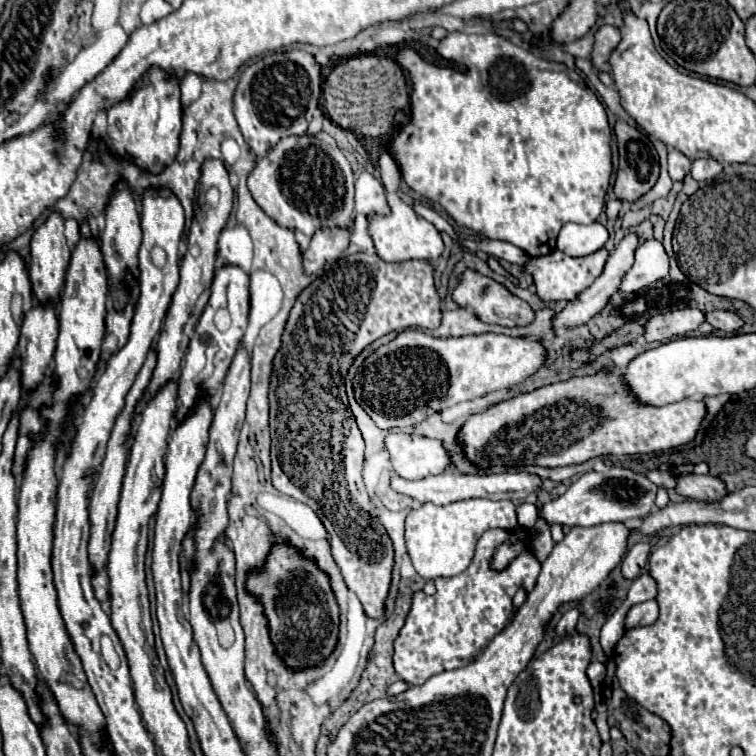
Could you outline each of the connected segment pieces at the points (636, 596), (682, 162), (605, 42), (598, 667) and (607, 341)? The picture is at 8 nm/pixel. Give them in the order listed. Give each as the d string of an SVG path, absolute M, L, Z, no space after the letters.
M645 570L643 574L639 574L639 576L633 580L633 586L631 586L629 594L627 594L627 600L629 600L631 604L637 604L637 600L651 600L651 598L655 598L655 594L657 594L657 588L655 588L655 586L657 586L657 584L653 582L651 574Z
M669 148L669 176L671 180L683 180L691 170L691 162L685 154L675 148Z
M599 26L599 30L595 32L595 44L593 44L593 52L591 52L591 62L595 66L595 70L599 72L609 72L609 54L611 50L619 44L621 34L615 26Z
M591 662L589 668L587 668L587 678L589 678L591 684L597 688L597 686L603 682L603 678L605 678L605 664L601 664L601 662Z
M629 322L617 330L613 330L613 334L605 336L601 342L595 342L591 346L591 352L593 354L601 354L605 350L611 350L611 348L617 348L621 344L629 344L629 340L635 340L637 336L643 334L643 326L637 324L637 322Z

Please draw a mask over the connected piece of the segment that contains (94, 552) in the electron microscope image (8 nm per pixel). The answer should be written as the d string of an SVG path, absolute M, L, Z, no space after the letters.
M155 350L149 352L145 366L141 368L141 374L137 374L137 382L133 384L133 388L127 394L127 404L123 408L123 412L119 414L115 428L111 432L109 444L107 444L107 454L105 460L101 464L101 472L95 480L95 488L91 492L91 504L89 504L89 514L91 514L91 538L89 538L89 562L91 562L91 570L93 570L93 590L95 590L95 598L99 602L105 602L109 598L109 578L107 578L107 554L111 548L111 534L115 528L115 520L117 520L117 504L119 504L119 494L121 494L121 482L123 482L123 474L125 474L125 462L129 456L129 436L131 436L131 428L133 428L133 420L135 420L135 404L143 398L143 392L151 380L151 372L155 368Z

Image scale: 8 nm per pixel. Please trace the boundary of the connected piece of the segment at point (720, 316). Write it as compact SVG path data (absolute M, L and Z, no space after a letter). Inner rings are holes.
M713 310L713 312L705 314L705 320L713 328L717 328L717 330L721 330L725 334L733 334L733 332L737 332L743 326L743 320L737 314L727 312L727 310Z

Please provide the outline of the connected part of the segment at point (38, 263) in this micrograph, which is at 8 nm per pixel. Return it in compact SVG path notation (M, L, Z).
M53 212L49 216L49 220L33 234L33 240L31 240L29 276L31 276L31 286L33 286L35 298L57 298L57 302L59 302L59 292L65 282L69 258L71 258L71 252L67 248L67 240L63 234L63 218L57 212Z

